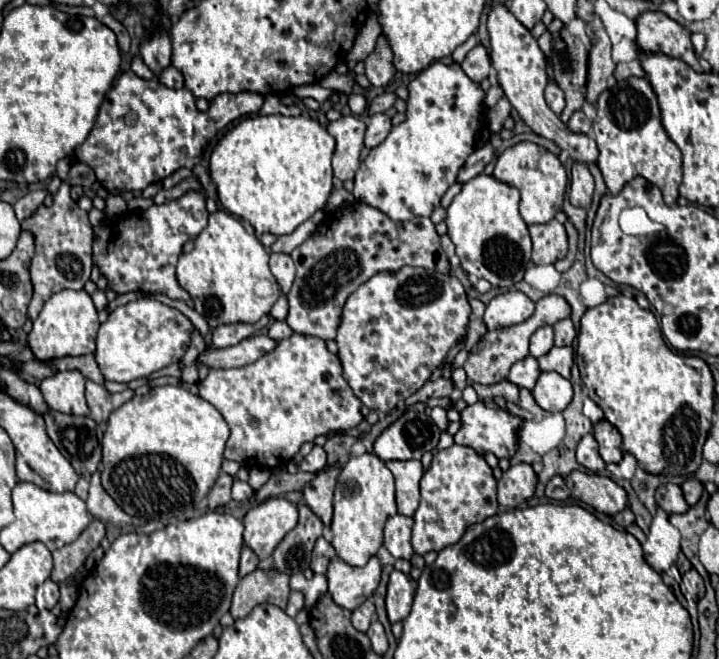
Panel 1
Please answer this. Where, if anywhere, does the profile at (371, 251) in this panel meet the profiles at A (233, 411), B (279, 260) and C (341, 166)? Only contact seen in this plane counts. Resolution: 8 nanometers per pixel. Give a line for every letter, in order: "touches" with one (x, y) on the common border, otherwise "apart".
A: touches (310, 335)
B: touches (295, 274)
C: apart

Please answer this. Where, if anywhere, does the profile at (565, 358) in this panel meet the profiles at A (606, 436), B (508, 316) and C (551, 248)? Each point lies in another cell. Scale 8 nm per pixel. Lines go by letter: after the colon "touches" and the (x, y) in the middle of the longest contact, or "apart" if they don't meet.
A: apart
B: apart
C: apart

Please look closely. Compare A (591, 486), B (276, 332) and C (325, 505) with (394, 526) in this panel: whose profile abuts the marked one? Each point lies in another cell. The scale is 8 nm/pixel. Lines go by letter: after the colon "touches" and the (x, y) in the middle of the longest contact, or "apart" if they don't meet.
A: apart
B: apart
C: apart

